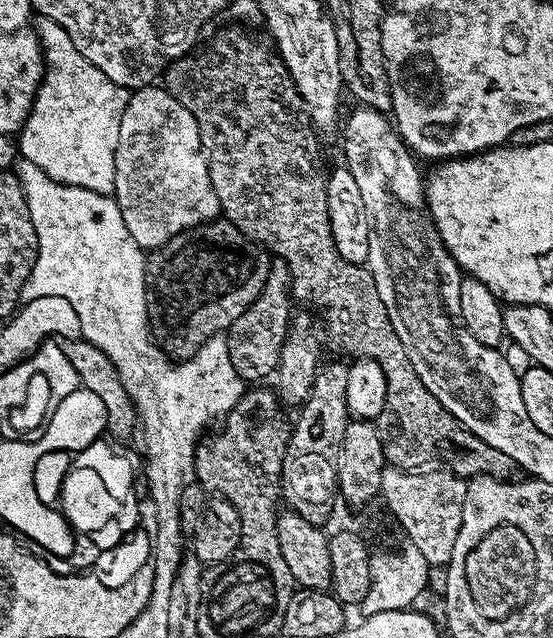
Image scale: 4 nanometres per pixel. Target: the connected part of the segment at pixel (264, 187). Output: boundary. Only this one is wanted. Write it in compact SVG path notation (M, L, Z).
M226 28L219 34L218 40L214 40L211 44L206 44L202 49L191 51L189 54L184 54L179 60L173 60L165 69L164 87L167 92L172 94L172 98L176 98L176 102L180 102L180 106L184 106L184 110L188 110L192 114L192 118L196 118L196 126L200 130L200 142L202 149L206 151L206 161L208 162L208 174L212 182L212 190L216 190L216 198L221 215L232 226L236 226L236 230L240 230L242 235L248 240L254 241L267 252L273 254L277 259L283 260L290 271L290 290L295 297L310 296L312 303L318 307L318 312L322 315L321 327L324 329L324 336L331 340L336 347L342 352L347 352L350 358L361 358L363 360L375 360L380 362L380 370L384 370L384 378L388 382L388 394L384 398L384 410L377 418L378 433L380 434L380 442L382 449L386 455L387 465L394 464L401 470L418 470L429 460L443 460L445 467L449 471L463 478L472 476L494 476L498 480L511 479L512 473L516 466L512 462L512 458L508 458L508 454L500 454L500 450L496 450L496 446L488 446L488 442L484 442L480 438L476 438L476 434L472 434L465 426L456 419L445 406L442 405L436 398L436 394L432 394L432 390L428 390L428 386L424 386L424 382L420 382L420 378L416 374L416 366L412 366L412 358L408 358L408 350L404 350L404 342L400 342L396 330L392 326L392 318L388 318L388 309L385 308L384 302L380 298L380 290L376 290L376 278L372 278L369 267L366 264L353 264L344 258L340 258L340 254L334 246L334 239L330 230L330 219L328 218L328 198L326 197L326 176L324 172L318 169L318 164L314 161L314 155L318 152L318 140L315 129L312 127L310 117L306 114L306 109L300 98L300 94L296 90L296 86L292 82L292 78L286 72L286 64L282 61L281 56L275 54L269 47L265 48L258 40L253 40L250 36L245 36L242 32L233 32L232 29Z

